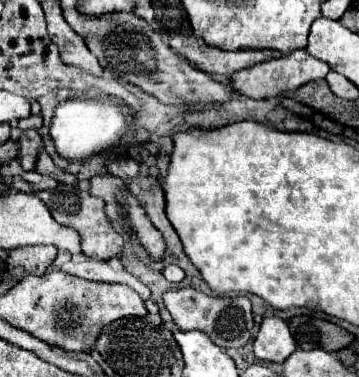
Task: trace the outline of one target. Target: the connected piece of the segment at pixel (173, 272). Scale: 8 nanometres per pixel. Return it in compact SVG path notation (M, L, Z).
M165 265L163 275L165 275L165 279L171 281L171 283L181 283L183 277L185 277L185 273L183 273L183 269L181 269L179 265Z

